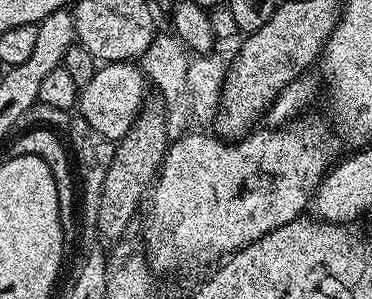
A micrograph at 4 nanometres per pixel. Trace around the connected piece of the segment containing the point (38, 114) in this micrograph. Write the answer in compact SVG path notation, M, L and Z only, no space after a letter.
M40 102L25 109L22 122L27 125L50 125L65 136L74 166L77 168L77 183L81 188L81 223L88 229L94 229L97 225L97 209L101 205L101 189L105 185L105 173L109 165L113 165L116 140L105 137L105 133L97 133L97 129L89 125L84 115L72 113L70 110L51 108Z

